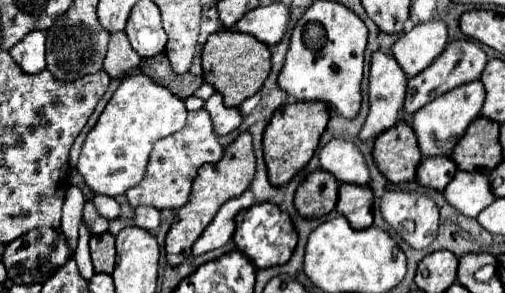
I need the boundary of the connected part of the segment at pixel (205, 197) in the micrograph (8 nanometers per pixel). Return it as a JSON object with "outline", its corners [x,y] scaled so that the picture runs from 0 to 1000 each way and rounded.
{"outline":[[[485,451],[477,457],[461,491],[453,491],[446,505],[442,539],[430,560],[402,560],[390,587],[390,608],[382,614],[382,648],[378,669],[370,683],[370,696],[362,710],[350,717],[343,765],[331,792],[327,812],[327,867],[331,867],[331,901],[335,908],[354,908],[374,867],[382,833],[398,812],[402,785],[414,771],[414,758],[426,744],[430,717],[457,676],[477,669],[505,594],[505,526],[501,526],[501,498],[497,498],[497,457]]]}

